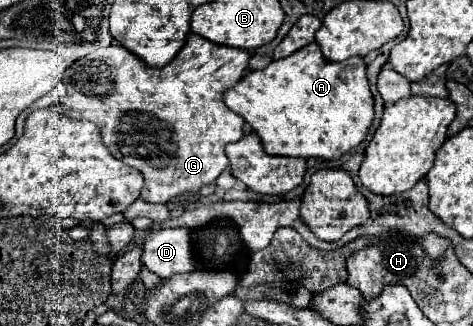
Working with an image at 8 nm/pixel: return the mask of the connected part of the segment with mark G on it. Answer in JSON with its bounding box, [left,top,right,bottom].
[54,32,250,204]

